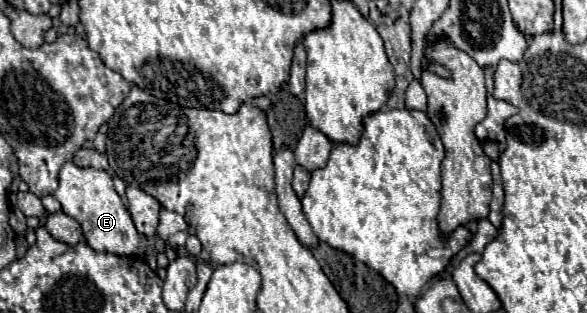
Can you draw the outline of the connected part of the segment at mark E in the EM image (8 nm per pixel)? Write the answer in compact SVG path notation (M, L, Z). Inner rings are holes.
M66 162L60 170L60 186L52 196L60 202L62 210L68 216L78 220L84 238L92 250L112 252L118 256L136 256L140 252L140 236L118 192L114 190L114 182L108 176L108 172L94 168L80 168L74 162Z

